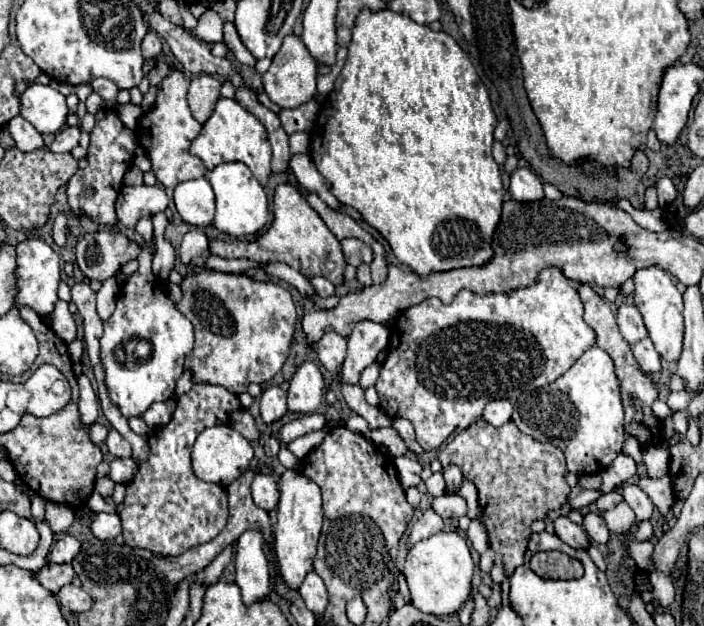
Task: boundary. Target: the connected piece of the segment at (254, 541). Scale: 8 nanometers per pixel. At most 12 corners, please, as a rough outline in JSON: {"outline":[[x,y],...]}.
{"outline":[[260,531],[236,543],[236,585],[246,607],[268,599]]}

